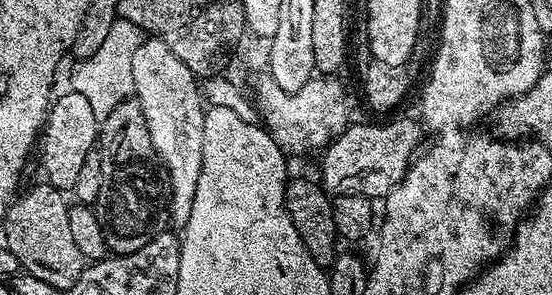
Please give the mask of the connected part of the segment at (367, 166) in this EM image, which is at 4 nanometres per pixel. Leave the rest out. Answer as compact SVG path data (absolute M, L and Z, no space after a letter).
M399 118L396 122L383 122L380 126L371 122L348 125L343 134L337 135L322 151L323 167L318 177L323 189L331 196L352 194L372 200L386 199L387 193L401 184L420 149L419 137L425 134L425 130L416 119L415 122L411 118Z

